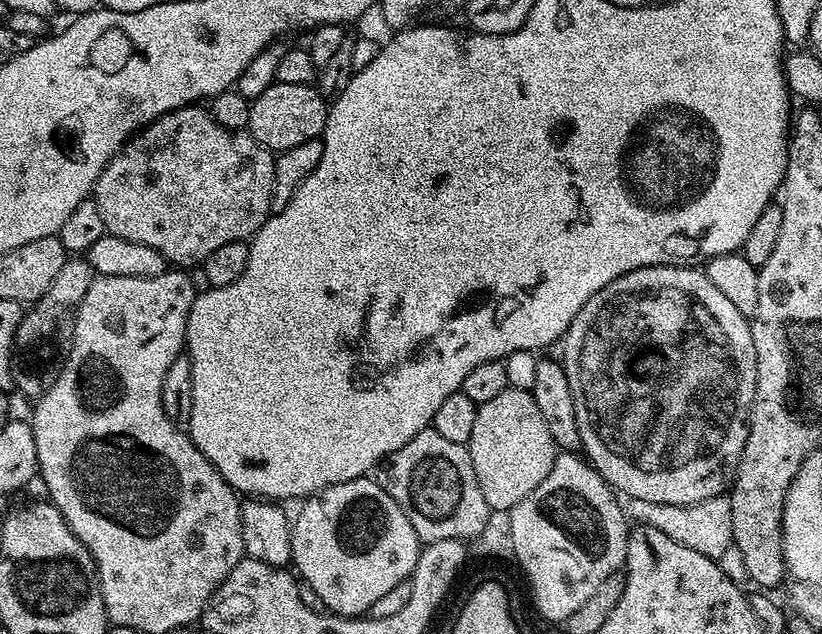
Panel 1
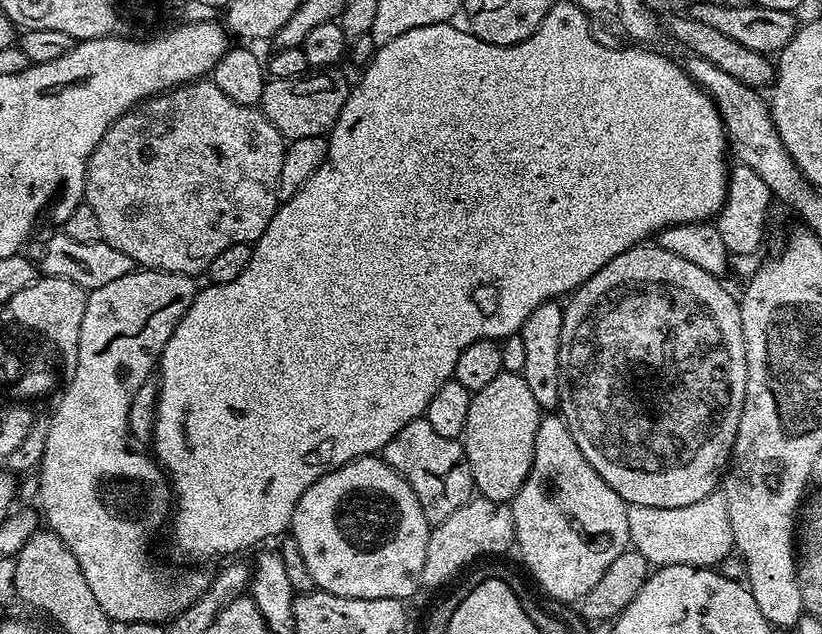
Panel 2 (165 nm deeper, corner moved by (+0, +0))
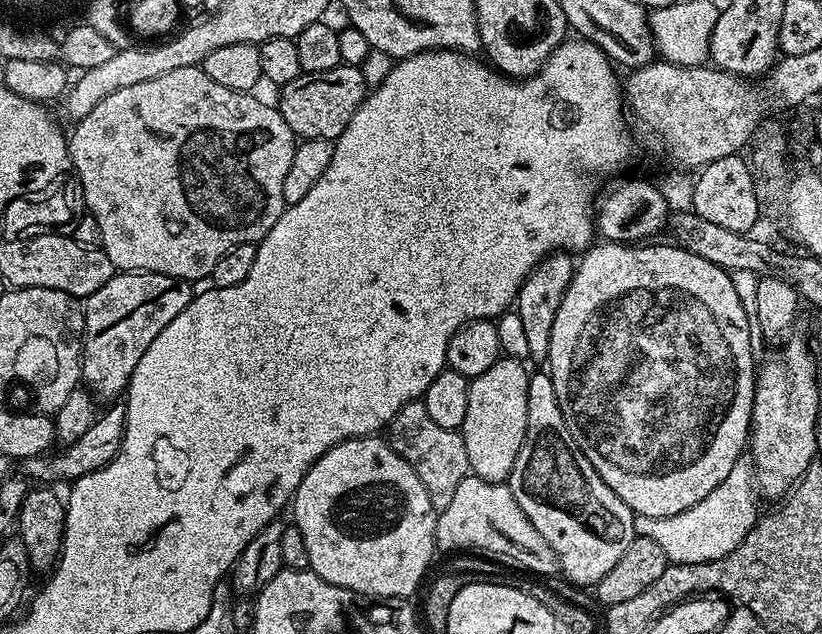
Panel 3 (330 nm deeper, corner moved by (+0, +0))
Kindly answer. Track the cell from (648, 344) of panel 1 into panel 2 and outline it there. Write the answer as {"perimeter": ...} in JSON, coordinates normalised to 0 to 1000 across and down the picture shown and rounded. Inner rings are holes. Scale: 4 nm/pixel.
{"perimeter":[[[780,382],[773,391],[752,401],[727,432],[723,432],[713,446],[695,462],[686,486],[684,508],[684,539],[681,541],[681,640],[680,655],[693,672],[703,710],[713,716],[713,729],[727,741],[734,757],[759,787],[763,797],[839,798],[839,792],[850,792],[859,779],[872,774],[891,724],[891,705],[898,685],[898,666],[903,659],[903,640],[908,621],[908,546],[903,533],[903,502],[897,468],[889,467],[870,435],[859,432],[844,413],[825,407],[815,394],[805,394],[797,383]]]}

